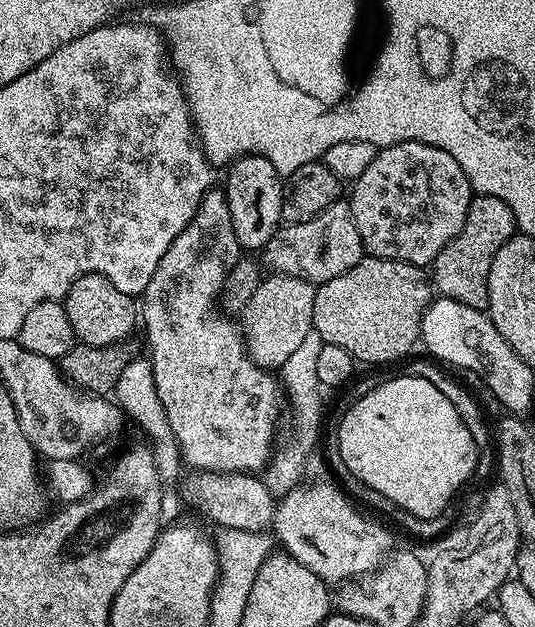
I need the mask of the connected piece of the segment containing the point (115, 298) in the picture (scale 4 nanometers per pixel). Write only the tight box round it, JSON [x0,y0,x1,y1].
[61,275,137,347]

